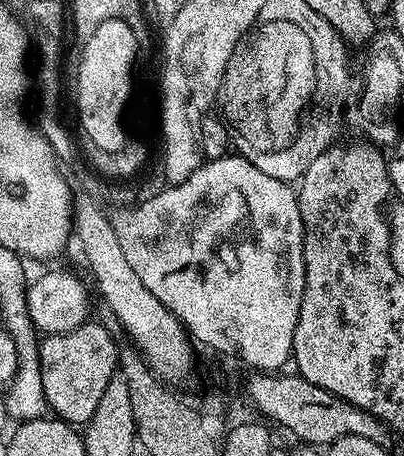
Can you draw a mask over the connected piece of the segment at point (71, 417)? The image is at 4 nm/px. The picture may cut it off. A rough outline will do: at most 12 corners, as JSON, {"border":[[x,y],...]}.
{"border":[[98,321],[38,345],[47,408],[85,425],[119,370]]}

